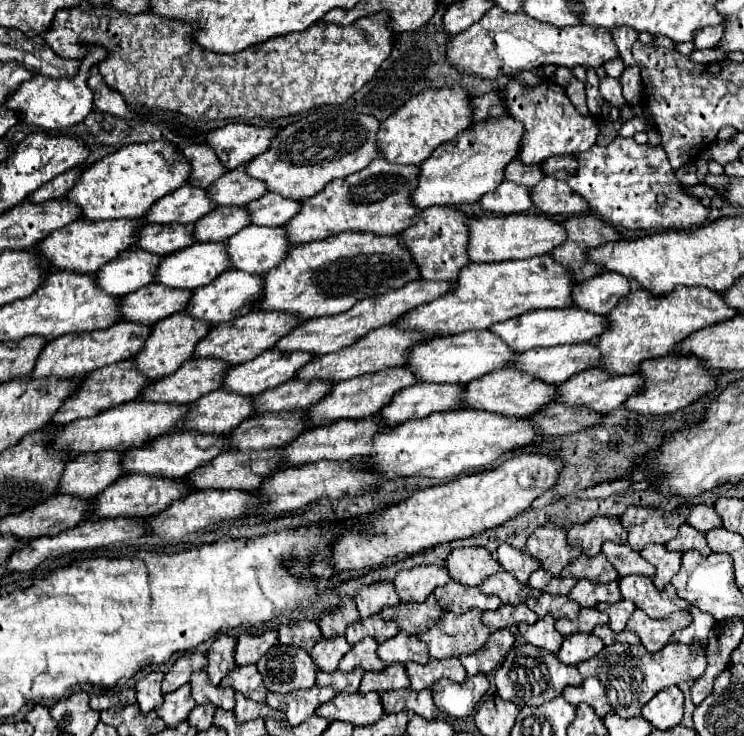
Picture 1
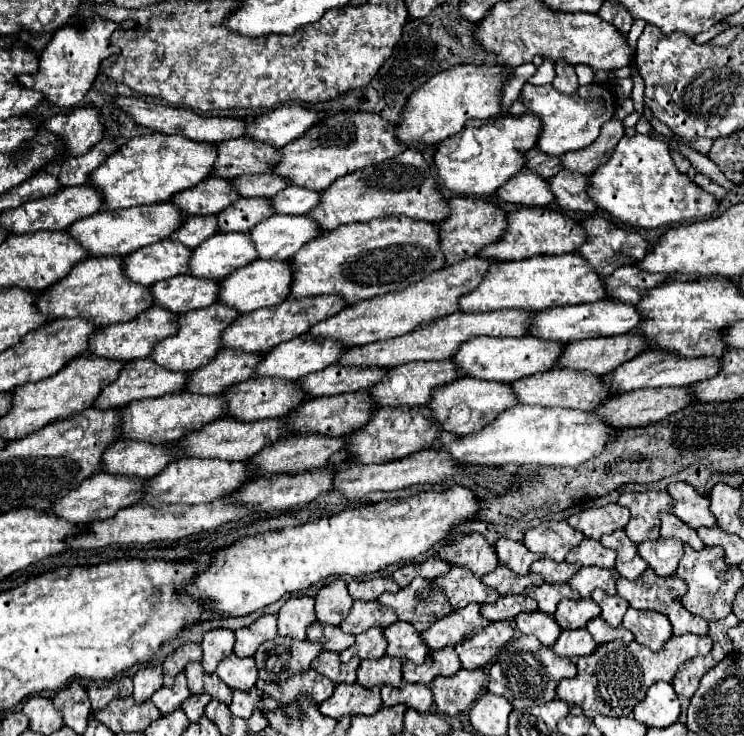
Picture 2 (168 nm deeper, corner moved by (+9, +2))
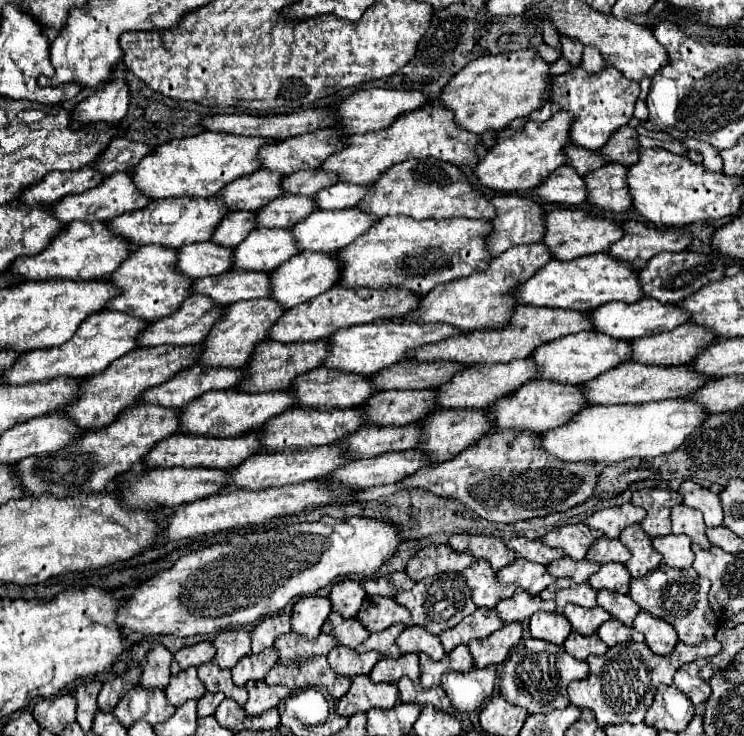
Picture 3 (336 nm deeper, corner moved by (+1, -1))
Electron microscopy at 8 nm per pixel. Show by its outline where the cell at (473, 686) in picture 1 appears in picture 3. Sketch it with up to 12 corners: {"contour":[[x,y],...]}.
{"contour":[[474,667],[442,675],[458,711],[474,711],[492,697],[496,669]]}

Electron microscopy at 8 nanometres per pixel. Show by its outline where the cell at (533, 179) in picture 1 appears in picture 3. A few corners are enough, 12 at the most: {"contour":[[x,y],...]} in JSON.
{"contour":[[566,145],[566,165],[580,175],[606,165],[598,151]]}

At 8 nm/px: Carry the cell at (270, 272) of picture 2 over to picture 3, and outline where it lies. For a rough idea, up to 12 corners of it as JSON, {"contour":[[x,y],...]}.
{"contour":[[298,253],[270,271],[270,297],[296,307],[338,281],[328,253]]}

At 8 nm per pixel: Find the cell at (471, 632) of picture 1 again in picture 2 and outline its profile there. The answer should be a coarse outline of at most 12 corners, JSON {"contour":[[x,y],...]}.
{"contour":[[480,604],[434,620],[422,632],[430,650],[456,646],[490,622]]}

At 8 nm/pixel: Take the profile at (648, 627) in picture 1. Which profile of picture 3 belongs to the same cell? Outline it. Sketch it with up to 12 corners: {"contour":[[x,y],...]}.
{"contour":[[640,611],[632,625],[656,655],[668,655],[678,633],[664,619]]}

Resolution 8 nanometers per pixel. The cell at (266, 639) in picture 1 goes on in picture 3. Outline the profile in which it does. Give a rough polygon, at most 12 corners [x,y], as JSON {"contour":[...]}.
{"contour":[[288,613],[266,617],[250,633],[252,655],[290,633]]}

